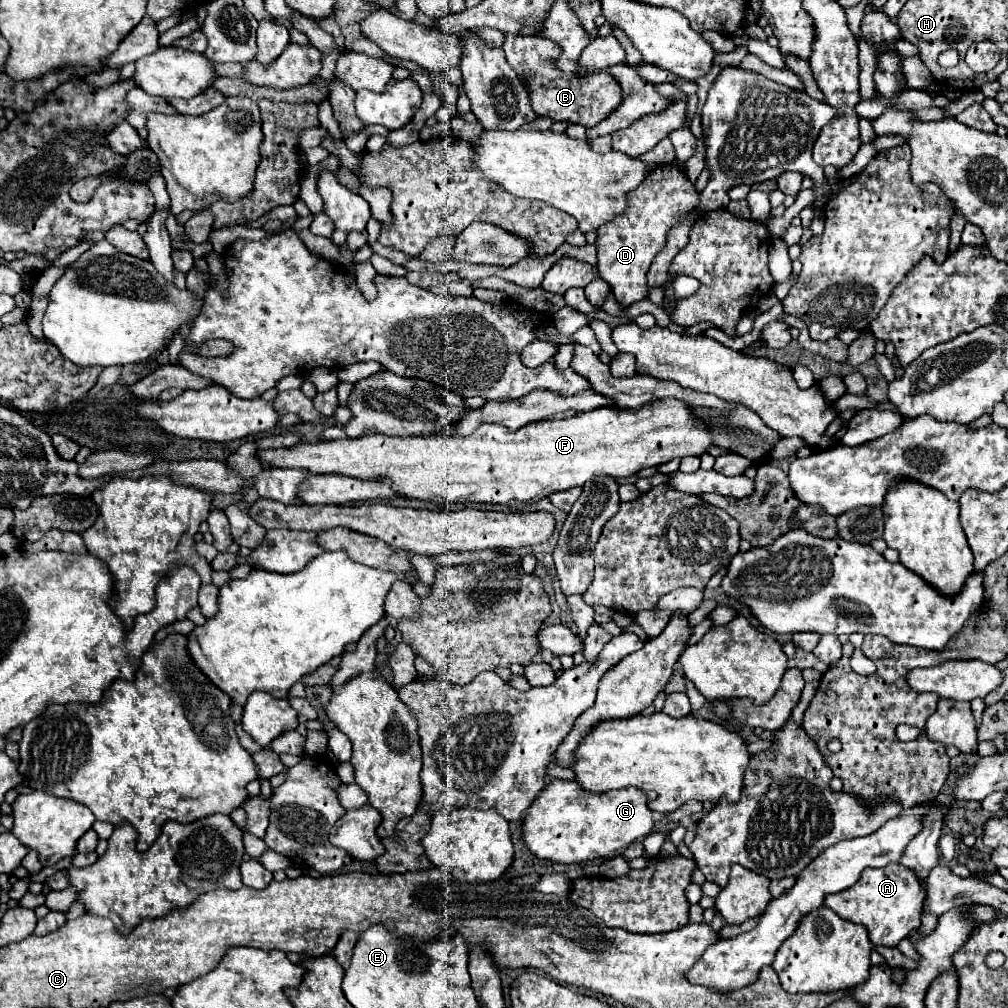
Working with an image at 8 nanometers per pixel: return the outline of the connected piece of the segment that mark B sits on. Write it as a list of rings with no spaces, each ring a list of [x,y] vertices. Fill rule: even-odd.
[[[506,34],[506,42],[502,48],[514,72],[522,72],[522,76],[524,72],[528,74],[530,102],[532,102],[532,110],[538,116],[548,116],[554,120],[570,120],[574,124],[578,122],[588,128],[600,122],[600,118],[606,118],[620,104],[622,90],[618,80],[614,80],[614,76],[606,72],[598,72],[598,74],[590,74],[588,78],[580,78],[578,74],[570,74],[556,68],[554,57],[560,55],[561,49],[552,40],[540,36]]]

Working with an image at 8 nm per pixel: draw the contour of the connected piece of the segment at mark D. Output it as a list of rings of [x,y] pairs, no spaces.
[[[660,164],[652,168],[640,182],[640,186],[628,192],[626,198],[628,208],[624,210],[624,214],[618,214],[614,220],[602,224],[596,230],[598,274],[612,286],[612,292],[622,306],[644,300],[644,294],[648,294],[646,272],[656,254],[666,246],[666,236],[670,228],[684,222],[684,218],[700,202],[694,184],[676,164]]]

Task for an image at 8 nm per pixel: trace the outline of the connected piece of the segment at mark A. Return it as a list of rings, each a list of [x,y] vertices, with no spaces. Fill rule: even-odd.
[[[888,864],[884,868],[864,870],[854,886],[836,894],[828,894],[824,906],[832,908],[840,918],[848,922],[866,926],[874,946],[896,946],[902,938],[920,928],[922,902],[924,888],[916,872],[902,864]]]

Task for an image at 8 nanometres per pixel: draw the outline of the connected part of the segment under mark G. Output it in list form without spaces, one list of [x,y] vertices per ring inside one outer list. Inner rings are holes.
[[[552,780],[526,810],[524,842],[538,858],[562,864],[610,858],[652,832],[654,812],[648,808],[648,800],[648,792],[636,788],[594,794],[576,786],[574,780]]]

